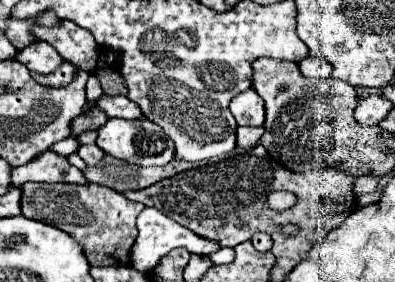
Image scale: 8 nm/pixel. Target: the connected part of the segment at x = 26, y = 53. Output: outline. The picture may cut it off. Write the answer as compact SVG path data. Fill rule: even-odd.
M34 41L32 45L24 47L22 51L18 51L16 59L28 69L38 73L52 73L64 63L64 59L56 53L56 49L52 49L52 45L44 41Z

